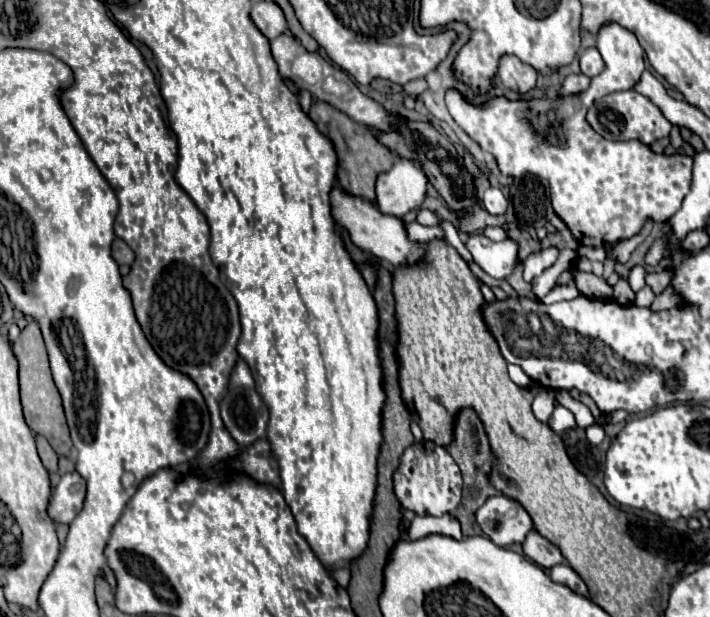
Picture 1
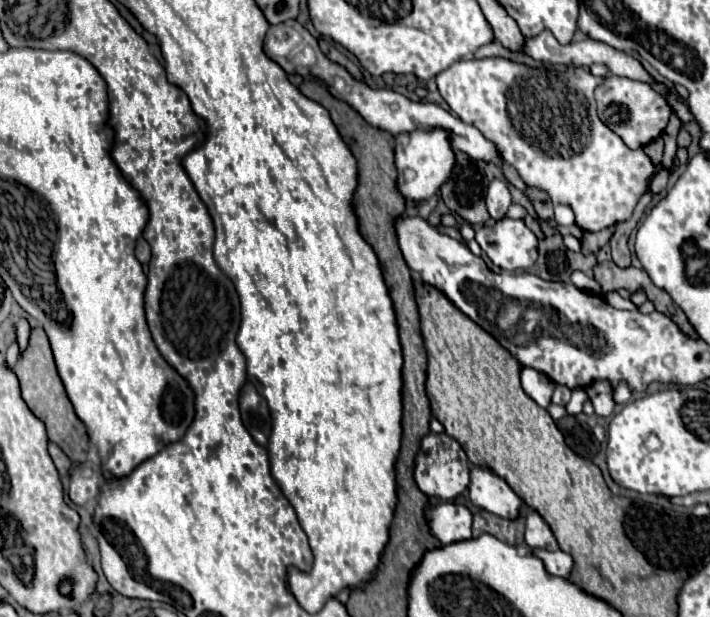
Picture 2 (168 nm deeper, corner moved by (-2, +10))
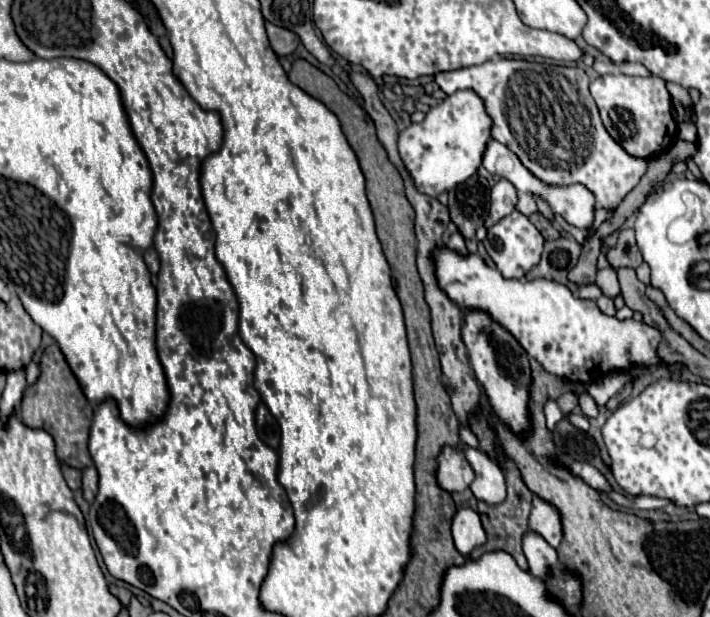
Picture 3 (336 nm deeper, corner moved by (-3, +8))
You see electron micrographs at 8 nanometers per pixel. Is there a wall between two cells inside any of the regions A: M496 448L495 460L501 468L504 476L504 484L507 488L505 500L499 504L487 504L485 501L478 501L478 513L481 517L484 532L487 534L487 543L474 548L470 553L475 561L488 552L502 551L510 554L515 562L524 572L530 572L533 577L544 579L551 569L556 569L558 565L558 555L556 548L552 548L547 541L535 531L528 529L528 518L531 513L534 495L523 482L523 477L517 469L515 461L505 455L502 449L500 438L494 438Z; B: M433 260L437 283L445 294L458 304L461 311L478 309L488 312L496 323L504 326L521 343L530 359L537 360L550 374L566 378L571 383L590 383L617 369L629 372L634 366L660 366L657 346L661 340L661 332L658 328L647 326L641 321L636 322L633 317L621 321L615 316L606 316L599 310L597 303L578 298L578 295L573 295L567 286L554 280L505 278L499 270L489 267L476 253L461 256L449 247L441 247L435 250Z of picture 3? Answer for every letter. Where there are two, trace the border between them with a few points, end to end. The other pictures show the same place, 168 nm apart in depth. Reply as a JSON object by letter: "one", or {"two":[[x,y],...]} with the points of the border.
{"A":{"two":[[527,528],[521,539],[521,549],[530,571]]},"B":"one"}

